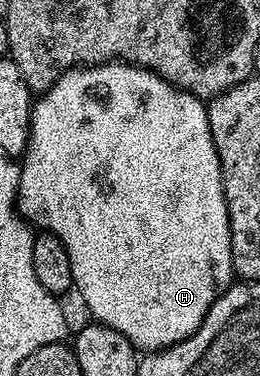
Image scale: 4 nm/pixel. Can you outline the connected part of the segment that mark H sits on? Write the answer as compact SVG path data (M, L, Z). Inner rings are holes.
M121 61L73 67L71 71L64 72L46 92L39 94L37 98L33 100L30 109L29 146L31 148L38 148L36 148L35 151L33 151L33 149L27 150L20 159L20 170L18 172L18 202L16 204L18 213L27 223L33 225L35 228L41 229L43 232L60 237L60 241L63 245L72 249L72 258L74 261L73 290L75 292L78 291L79 297L82 298L83 305L90 310L89 318L103 323L105 327L116 329L125 339L130 340L130 344L134 348L142 353L160 351L163 347L171 347L180 341L184 341L188 337L192 337L192 333L196 333L196 329L200 329L200 325L204 321L204 317L208 313L210 306L230 288L231 283L235 282L236 279L234 262L232 261L232 245L230 244L230 222L228 221L228 209L226 208L226 194L222 188L222 170L220 169L218 154L216 153L216 145L212 141L212 129L208 125L208 113L206 109L207 104L203 102L203 100L197 99L196 96L187 91L180 90L180 88L175 87L173 83L169 83L167 79L162 79L159 77L158 72L150 71L146 67L136 67L132 63L123 63ZM58 147L74 147L74 155L70 151L58 151Z

